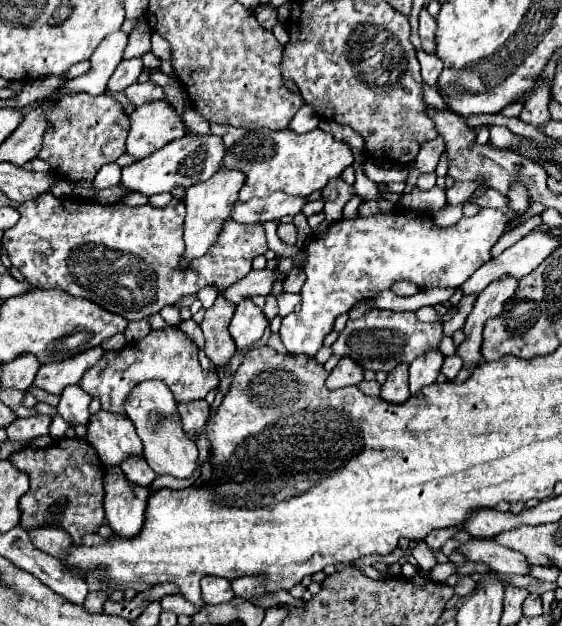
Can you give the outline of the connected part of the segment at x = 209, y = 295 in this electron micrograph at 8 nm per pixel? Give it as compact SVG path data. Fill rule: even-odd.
M206 286L206 288L204 288L204 290L200 290L196 296L198 296L198 300L202 302L202 308L204 308L204 310L208 310L208 308L214 304L214 300L216 300L218 290L212 290L212 286L210 286L210 288Z

